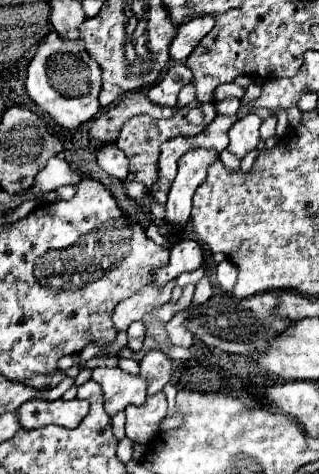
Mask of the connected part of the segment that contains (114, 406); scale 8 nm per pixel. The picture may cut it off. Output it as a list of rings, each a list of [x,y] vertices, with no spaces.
[[[95,368],[91,372],[91,380],[103,388],[105,412],[109,416],[115,416],[129,404],[139,406],[147,398],[147,382],[141,376],[125,374],[121,368]]]

